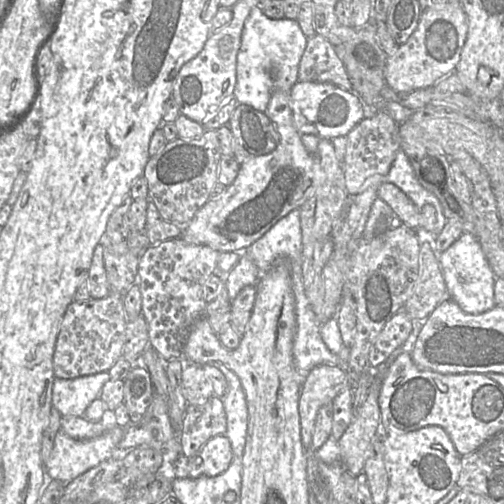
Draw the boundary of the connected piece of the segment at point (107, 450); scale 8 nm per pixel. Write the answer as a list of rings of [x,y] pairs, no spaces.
[[[115,426],[98,437],[76,440],[60,429],[55,435],[50,457],[44,463],[47,476],[68,484],[87,470],[117,455],[123,435],[124,428]]]

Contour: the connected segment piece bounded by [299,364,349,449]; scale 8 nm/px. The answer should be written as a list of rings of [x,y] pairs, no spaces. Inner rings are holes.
[[[320,365],[314,367],[306,377],[299,398],[301,439],[305,449],[312,446],[318,410],[333,402],[346,387],[349,387],[348,371],[344,367]]]

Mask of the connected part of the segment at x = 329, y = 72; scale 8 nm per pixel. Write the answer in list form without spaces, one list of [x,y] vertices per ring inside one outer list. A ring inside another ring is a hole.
[[[319,34],[307,40],[299,63],[298,81],[331,83],[345,90],[352,90],[346,68],[335,48]]]

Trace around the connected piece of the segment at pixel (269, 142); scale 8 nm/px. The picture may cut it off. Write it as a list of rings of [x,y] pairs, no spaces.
[[[246,104],[235,108],[228,126],[233,134],[234,157],[240,164],[273,152],[280,143],[280,134],[268,115]]]

